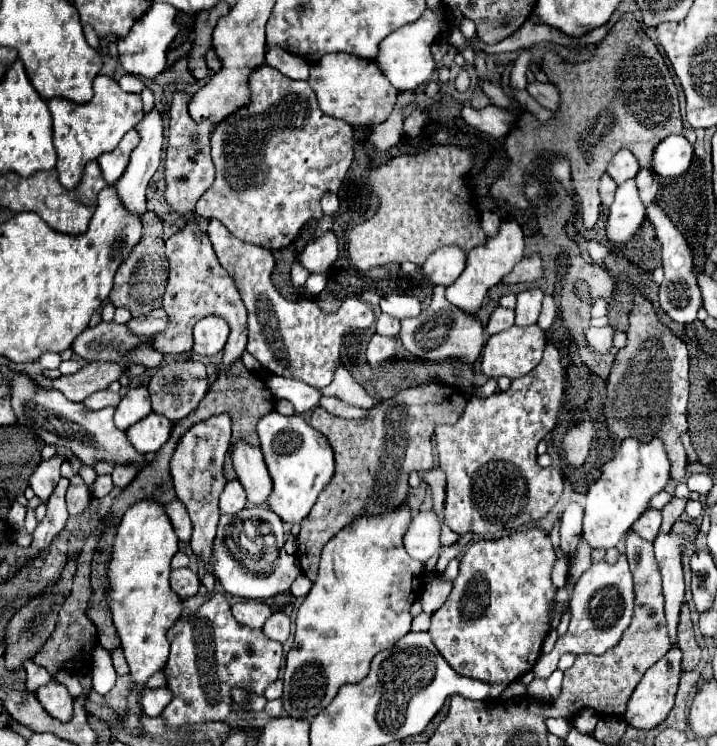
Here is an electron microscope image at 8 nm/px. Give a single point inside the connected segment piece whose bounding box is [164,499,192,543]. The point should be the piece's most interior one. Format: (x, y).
(176, 511)

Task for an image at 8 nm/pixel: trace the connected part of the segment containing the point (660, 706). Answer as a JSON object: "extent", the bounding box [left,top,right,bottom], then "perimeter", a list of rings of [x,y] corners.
{"extent":[624,647,682,729],"perimeter":[[[672,647],[658,663],[654,663],[644,673],[644,677],[640,679],[638,687],[634,689],[634,693],[628,701],[628,709],[624,713],[624,719],[626,719],[628,725],[632,725],[636,729],[654,729],[668,717],[668,713],[674,707],[674,695],[676,695],[676,689],[678,689],[680,673],[682,673],[680,659],[682,659],[682,653],[678,651],[678,647]]]}

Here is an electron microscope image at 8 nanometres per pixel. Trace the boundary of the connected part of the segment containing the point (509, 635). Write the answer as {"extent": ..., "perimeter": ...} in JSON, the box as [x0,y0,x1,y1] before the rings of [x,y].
{"extent":[428,527,556,683],"perimeter":[[[536,527],[494,541],[478,541],[468,547],[460,561],[460,573],[454,579],[452,593],[432,615],[428,629],[436,649],[456,673],[486,683],[512,683],[526,675],[526,671],[532,671],[550,631],[550,603],[556,591],[550,583],[554,559],[550,537]]]}

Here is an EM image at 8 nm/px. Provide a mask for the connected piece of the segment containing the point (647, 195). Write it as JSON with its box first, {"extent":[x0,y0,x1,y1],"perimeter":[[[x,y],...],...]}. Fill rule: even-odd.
{"extent":[636,169,658,205],"perimeter":[[[640,169],[636,175],[636,185],[640,189],[640,197],[642,197],[644,205],[650,205],[656,197],[656,191],[658,191],[658,175],[654,175],[652,171]]]}

